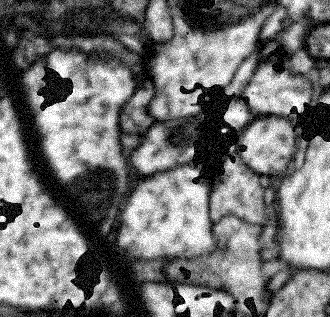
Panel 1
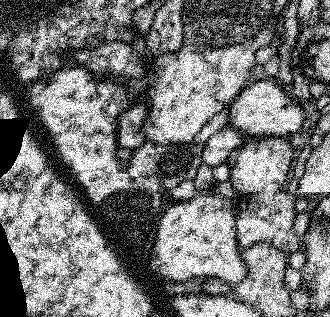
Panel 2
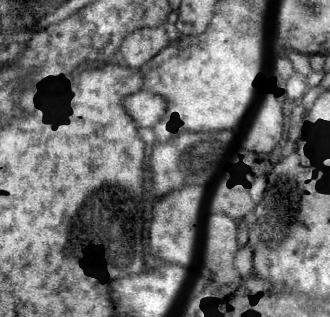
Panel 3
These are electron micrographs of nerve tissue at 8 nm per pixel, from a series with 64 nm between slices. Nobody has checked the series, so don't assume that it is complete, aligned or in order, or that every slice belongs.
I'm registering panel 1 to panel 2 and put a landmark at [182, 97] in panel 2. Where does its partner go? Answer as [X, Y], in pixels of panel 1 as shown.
[182, 77]

